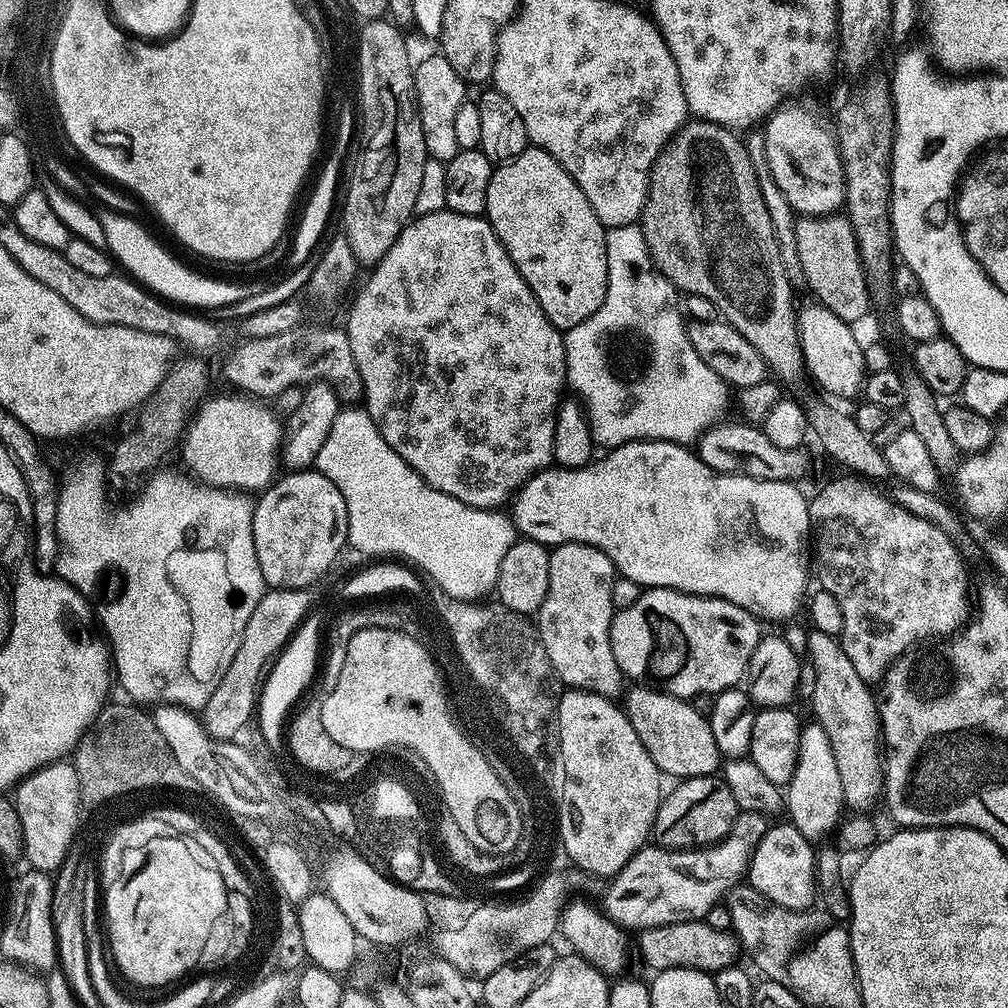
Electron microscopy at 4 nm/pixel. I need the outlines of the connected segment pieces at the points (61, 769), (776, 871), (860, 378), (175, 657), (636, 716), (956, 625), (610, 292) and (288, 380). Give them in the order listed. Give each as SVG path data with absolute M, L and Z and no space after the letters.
M67 759L47 764L24 777L15 785L15 792L14 803L24 835L23 859L28 859L35 871L55 873L68 853L73 851L72 839L78 836L80 827L79 784L75 766Z
M790 822L773 823L758 842L746 873L747 883L770 902L795 912L806 912L818 900L818 859L812 853L813 841L804 837Z
M801 307L798 312L800 345L807 375L809 377L812 375L817 386L829 392L827 393L829 397L841 396L844 400L850 399L851 396L859 397L866 379L861 341L856 341L856 336L852 333L853 325L835 316L828 308L815 307Z
M88 456L85 460L80 460L72 468L72 473L68 477L63 477L60 486L60 498L58 500L58 514L56 515L56 536L59 538L62 545L62 554L56 558L56 567L54 569L55 575L59 576L61 580L67 582L67 584L72 584L80 592L88 594L91 593L92 583L103 574L104 568L117 568L118 571L124 575L124 593L117 598L116 604L108 604L104 609L99 609L98 612L98 624L102 629L103 635L106 637L106 643L110 649L110 655L112 657L112 663L114 665L114 676L124 687L124 692L129 701L135 702L140 706L179 706L182 708L187 708L189 710L202 710L206 706L206 702L210 698L210 694L214 694L214 690L218 686L218 682L222 682L227 676L230 670L230 662L234 662L234 654L238 654L238 646L242 642L244 637L244 631L246 630L246 622L250 622L250 614L254 614L254 606L258 606L258 602L262 597L264 597L266 591L266 585L264 579L262 578L262 570L258 570L258 558L254 554L254 530L252 529L252 523L254 522L254 510L256 509L253 497L251 495L245 494L240 490L229 490L226 488L213 487L210 484L205 484L203 482L197 482L191 475L183 476L180 472L162 472L163 470L156 470L147 477L144 489L140 492L140 497L133 502L129 508L116 508L112 512L112 508L108 505L108 484L109 481L106 479L106 464L99 460L96 456Z
M651 686L629 687L626 692L627 700L626 711L630 726L634 726L634 734L638 734L642 746L646 746L646 754L650 754L654 766L658 766L658 770L665 777L676 776L680 780L689 780L695 776L713 775L721 767L722 757L718 742L714 742L714 730L710 730L707 715L696 709L691 700L671 696L669 692L661 692Z
M844 474L841 480L832 480L820 493L814 495L808 501L808 513L812 519L811 543L814 545L814 576L820 579L819 587L823 591L834 594L838 598L838 606L842 606L842 630L838 637L842 650L846 650L846 658L850 658L850 663L858 674L868 685L876 686L883 681L888 669L892 667L900 656L905 655L909 650L915 649L919 640L932 640L937 638L951 638L955 636L966 624L969 623L968 616L968 568L960 549L934 526L934 522L926 522L926 518L918 518L918 514L910 514L902 505L896 503L891 495L879 492L875 483L861 478L856 474Z
M639 223L607 229L606 262L608 263L608 285L606 286L606 298L602 298L602 306L598 306L598 310L594 310L594 314L590 314L590 318L586 318L586 322L578 322L578 326L567 329L563 333L566 362L568 363L567 387L571 391L573 388L577 392L575 395L582 401L582 407L592 431L592 443L599 447L601 444L601 449L604 450L629 444L631 440L665 440L671 444L691 445L693 442L699 441L709 428L721 423L723 416L720 415L728 408L729 385L725 384L722 378L718 378L718 374L714 374L714 370L710 370L710 366L706 366L706 362L702 362L702 358L698 358L698 354L694 354L694 350L690 346L686 320L682 315L681 305L678 303L678 289L657 270L656 263L648 254L646 238L642 234Z
M343 327L340 328L312 328L309 332L297 330L278 334L275 338L254 338L244 340L232 352L232 384L241 388L241 393L252 398L267 396L273 398L288 387L301 387L317 382L326 382L331 386L338 399L345 405L352 406L364 395L362 374L358 374L358 366L354 362L354 354L350 350L350 338Z

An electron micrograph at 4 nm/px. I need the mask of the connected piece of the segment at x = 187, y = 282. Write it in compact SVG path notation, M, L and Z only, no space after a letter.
M104 212L102 234L106 234L107 251L113 261L119 267L121 264L125 268L121 269L131 279L165 301L175 302L192 310L207 310L225 307L244 299L244 292L240 292L240 288L224 288L224 284L212 284L209 280L200 280L200 276L192 276L184 272L184 268L172 264L172 260L168 260L168 256L164 256L164 252L160 252L160 248L156 248L156 244L152 244L152 240L148 240L148 236L140 232L140 228L136 228L136 224L128 224L128 220L120 220L120 216L108 216L108 212Z

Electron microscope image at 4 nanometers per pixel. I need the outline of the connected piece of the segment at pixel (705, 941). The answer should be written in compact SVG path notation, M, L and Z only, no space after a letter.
M703 920L646 928L639 933L639 936L640 956L652 967L653 973L675 968L689 968L715 974L723 968L733 967L737 963L736 955L741 955L742 952L740 942L732 932L714 930L714 926L705 924Z

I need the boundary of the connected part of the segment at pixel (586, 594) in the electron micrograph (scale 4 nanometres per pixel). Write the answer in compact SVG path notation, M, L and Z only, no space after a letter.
M571 540L549 551L550 590L538 613L540 641L561 685L616 700L626 692L626 677L614 662L610 626L614 609L610 590L618 578L616 567L602 550Z

